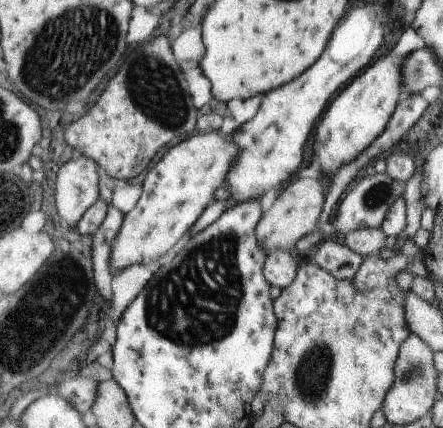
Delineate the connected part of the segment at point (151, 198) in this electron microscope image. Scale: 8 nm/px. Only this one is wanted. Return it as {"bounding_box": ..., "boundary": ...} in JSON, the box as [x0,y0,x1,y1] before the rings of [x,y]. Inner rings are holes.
{"bounding_box":[110,130,240,273],"boundary":[[[214,130],[210,133],[192,136],[190,139],[174,146],[145,176],[144,194],[138,202],[138,206],[124,215],[124,224],[120,228],[120,234],[116,236],[116,244],[112,249],[110,258],[111,271],[119,273],[120,270],[134,266],[134,264],[150,264],[156,262],[160,256],[164,256],[172,246],[176,246],[182,236],[191,230],[202,212],[214,202],[214,192],[218,188],[226,186],[226,174],[236,164],[240,156],[240,146],[236,146],[232,140],[235,132]]]}

